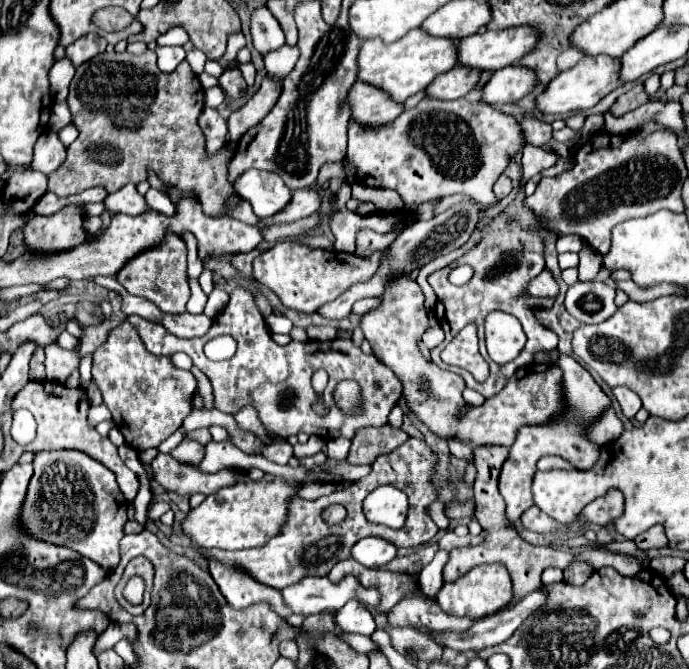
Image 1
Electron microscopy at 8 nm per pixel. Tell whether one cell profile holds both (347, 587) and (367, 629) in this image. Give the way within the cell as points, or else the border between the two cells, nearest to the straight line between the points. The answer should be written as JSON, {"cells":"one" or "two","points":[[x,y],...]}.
{"cells":"two","points":[[333,613],[340,611],[340,608],[343,608],[348,602],[355,600],[359,603],[362,603],[369,610],[371,617],[374,617]]}

